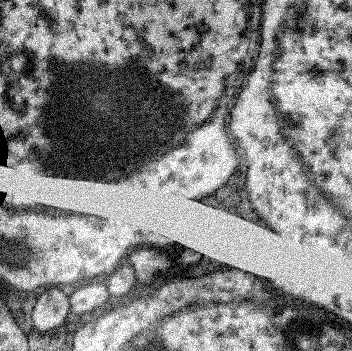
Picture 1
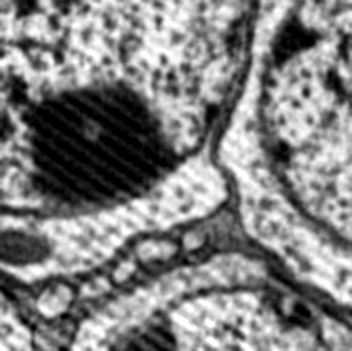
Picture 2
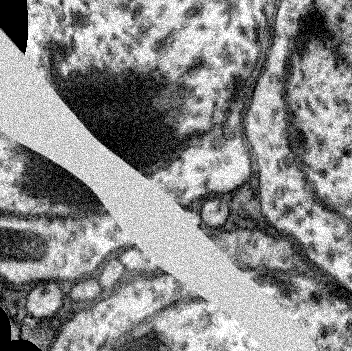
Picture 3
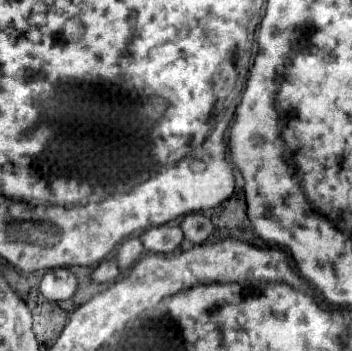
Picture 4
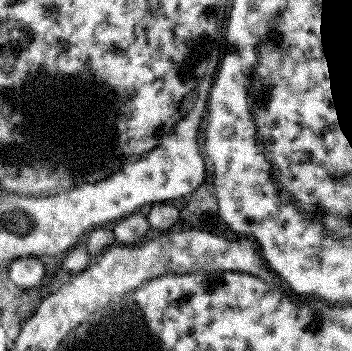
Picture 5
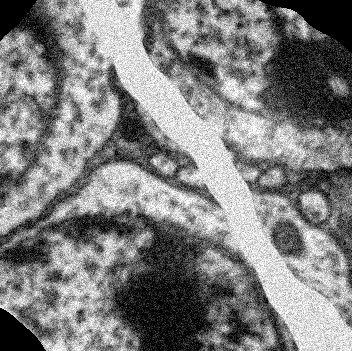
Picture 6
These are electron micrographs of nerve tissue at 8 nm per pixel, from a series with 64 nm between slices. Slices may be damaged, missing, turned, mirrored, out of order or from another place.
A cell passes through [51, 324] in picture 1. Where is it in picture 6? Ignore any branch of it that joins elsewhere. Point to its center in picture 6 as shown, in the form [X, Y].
[313, 205]

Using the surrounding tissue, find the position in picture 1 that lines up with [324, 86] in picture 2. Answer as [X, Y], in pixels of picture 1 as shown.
[336, 68]

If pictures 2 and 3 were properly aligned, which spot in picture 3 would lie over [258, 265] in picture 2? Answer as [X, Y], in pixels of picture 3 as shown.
[273, 248]

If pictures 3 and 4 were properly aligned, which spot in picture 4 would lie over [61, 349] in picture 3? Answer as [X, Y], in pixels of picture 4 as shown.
[74, 335]

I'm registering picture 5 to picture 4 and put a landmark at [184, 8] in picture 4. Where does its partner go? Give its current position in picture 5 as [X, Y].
[154, 0]

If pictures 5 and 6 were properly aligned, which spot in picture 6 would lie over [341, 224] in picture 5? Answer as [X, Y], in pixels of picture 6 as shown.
[43, 29]

